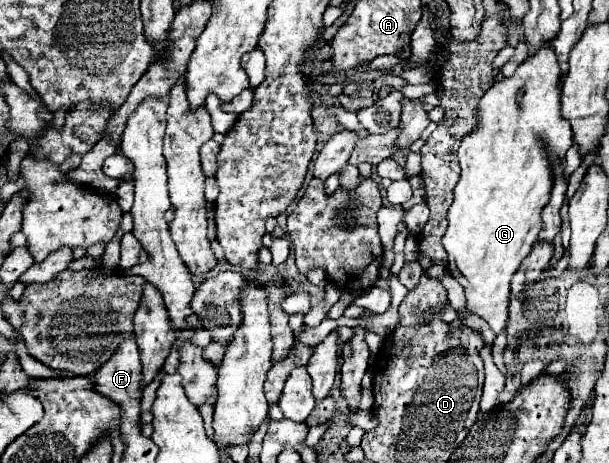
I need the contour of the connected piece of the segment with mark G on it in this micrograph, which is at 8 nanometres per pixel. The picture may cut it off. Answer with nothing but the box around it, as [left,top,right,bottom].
[442,47,572,333]

